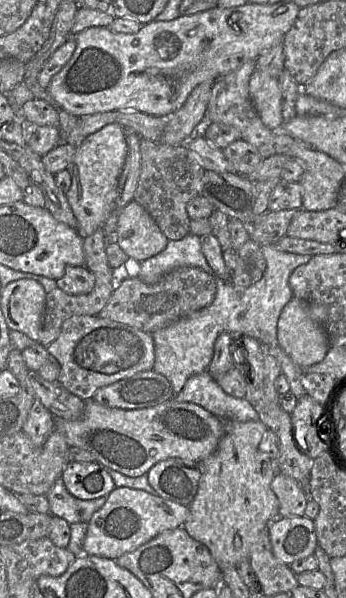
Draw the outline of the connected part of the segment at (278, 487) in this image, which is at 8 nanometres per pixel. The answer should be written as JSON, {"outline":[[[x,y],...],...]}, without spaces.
{"outline":[[[276,474],[271,489],[279,500],[280,517],[304,515],[308,496],[297,480],[288,475]]]}

